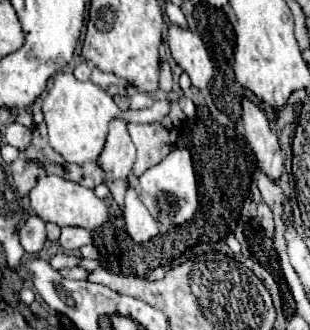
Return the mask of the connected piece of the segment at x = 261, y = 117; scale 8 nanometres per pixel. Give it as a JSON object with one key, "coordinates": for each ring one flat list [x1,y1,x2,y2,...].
{"coordinates":[[243,100,243,128,245,138,263,170,273,182,277,182,283,174,283,156,279,150,279,140,269,128,269,120,265,112,255,106,251,100]]}

